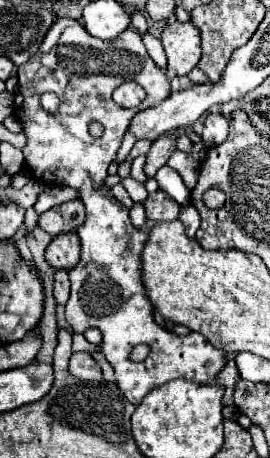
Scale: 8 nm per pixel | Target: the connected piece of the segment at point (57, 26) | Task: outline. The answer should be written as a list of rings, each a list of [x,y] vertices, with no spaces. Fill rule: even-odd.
[[[58,18],[50,26],[40,50],[18,68],[18,94],[22,94],[18,120],[28,136],[26,148],[22,148],[26,164],[34,168],[34,178],[40,182],[66,184],[80,190],[80,200],[86,206],[86,220],[76,230],[82,242],[82,258],[68,270],[72,294],[66,304],[66,320],[74,332],[86,332],[88,328],[102,332],[104,340],[100,350],[116,372],[116,386],[134,406],[138,406],[150,390],[170,380],[182,378],[210,384],[226,364],[224,352],[214,348],[202,334],[176,336],[156,324],[152,304],[146,300],[142,282],[138,280],[142,268],[140,252],[148,234],[132,226],[129,210],[102,186],[126,128],[138,112],[136,108],[118,108],[112,102],[112,92],[122,82],[132,80],[146,90],[142,110],[158,106],[170,94],[166,72],[148,56],[136,30],[128,28],[116,40],[98,40],[90,36],[80,22],[70,18]],[[44,92],[54,92],[60,98],[56,112],[42,108],[40,96]],[[94,120],[104,126],[100,138],[92,138],[88,132]],[[138,344],[150,346],[150,354],[144,362],[130,360],[130,352]]]

